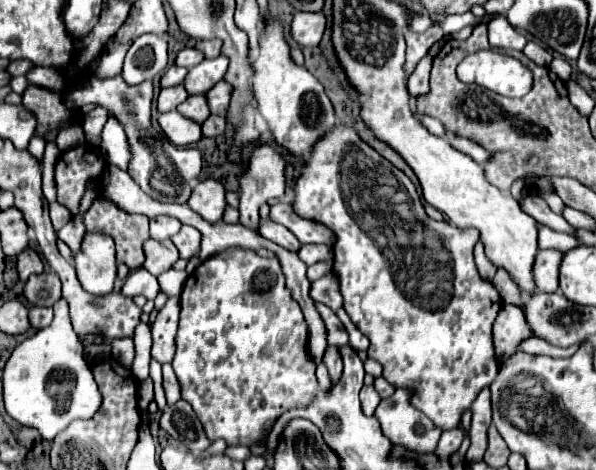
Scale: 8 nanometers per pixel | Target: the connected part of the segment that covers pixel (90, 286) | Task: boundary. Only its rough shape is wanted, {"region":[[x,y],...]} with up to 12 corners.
{"region":[[86,234],[74,258],[84,290],[106,296],[114,290],[114,242]]}

